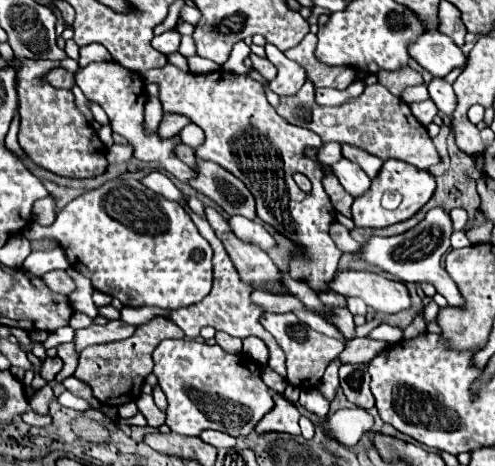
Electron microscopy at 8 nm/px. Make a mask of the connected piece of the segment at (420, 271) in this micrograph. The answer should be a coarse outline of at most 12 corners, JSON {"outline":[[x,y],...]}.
{"outline":[[435,206],[415,228],[373,236],[357,256],[401,282],[429,282],[449,306],[461,292],[441,266],[453,226]]}

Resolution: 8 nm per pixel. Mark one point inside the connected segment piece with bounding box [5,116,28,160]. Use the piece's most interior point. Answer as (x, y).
(11, 142)

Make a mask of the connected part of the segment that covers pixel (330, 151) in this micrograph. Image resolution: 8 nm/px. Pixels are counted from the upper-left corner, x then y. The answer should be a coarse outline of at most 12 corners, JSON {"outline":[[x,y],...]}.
{"outline":[[327,142],[317,160],[321,166],[331,166],[341,160],[341,146]]}

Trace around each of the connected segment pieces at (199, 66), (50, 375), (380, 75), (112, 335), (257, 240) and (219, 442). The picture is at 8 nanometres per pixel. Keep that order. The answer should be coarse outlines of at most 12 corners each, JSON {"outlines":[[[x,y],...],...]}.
{"outlines":[[[194,55],[187,57],[193,74],[206,74],[220,70],[211,60]],[[45,358],[39,374],[55,380],[63,366],[61,358]],[[409,66],[377,72],[379,84],[399,96],[407,86],[423,84]],[[111,320],[75,332],[75,346],[129,338],[135,326]],[[231,216],[235,236],[269,250],[273,232],[259,222]],[[203,432],[199,438],[215,448],[235,448],[225,432]]]}

